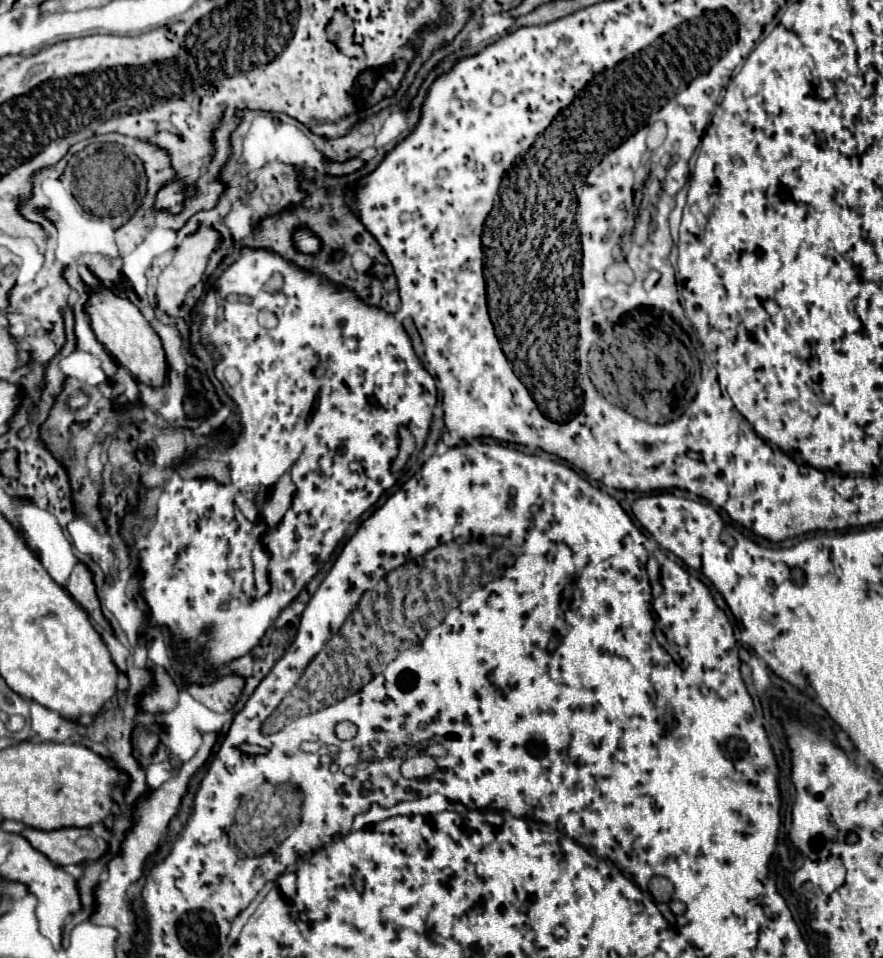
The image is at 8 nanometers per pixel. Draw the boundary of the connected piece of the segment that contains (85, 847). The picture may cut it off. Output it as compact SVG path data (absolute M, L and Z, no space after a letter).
M28 828L22 836L54 864L84 864L94 862L108 852L108 842L88 828L62 828L62 830L34 830Z

